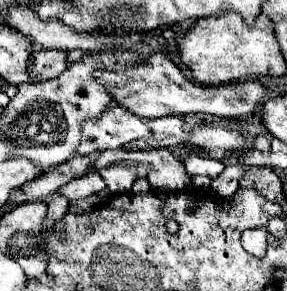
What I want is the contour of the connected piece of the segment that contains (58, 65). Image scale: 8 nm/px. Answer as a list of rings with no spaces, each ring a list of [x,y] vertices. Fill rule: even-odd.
[[[44,51],[32,53],[32,73],[38,79],[54,79],[66,67],[66,51]]]

